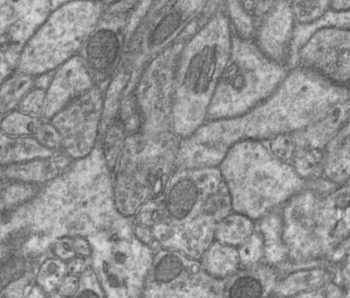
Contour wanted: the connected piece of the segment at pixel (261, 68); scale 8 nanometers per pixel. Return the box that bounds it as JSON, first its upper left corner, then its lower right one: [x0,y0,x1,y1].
[207,28,288,121]

